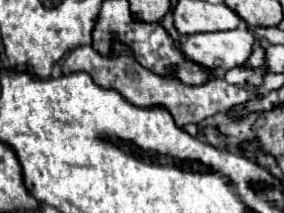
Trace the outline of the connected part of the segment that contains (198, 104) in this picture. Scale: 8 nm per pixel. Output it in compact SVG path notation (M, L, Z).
M121 44L121 50L117 50L115 58L101 56L97 50L93 50L93 46L79 46L65 58L63 72L87 72L95 84L101 84L103 88L117 88L131 104L137 104L137 106L163 104L173 114L175 124L179 128L189 122L201 124L207 116L229 110L253 98L249 96L249 92L245 92L245 88L229 88L229 84L225 84L225 80L221 78L213 78L203 86L187 86L175 78L157 76L155 72L149 72L147 68L137 64L137 60L129 56L129 50L123 44Z

